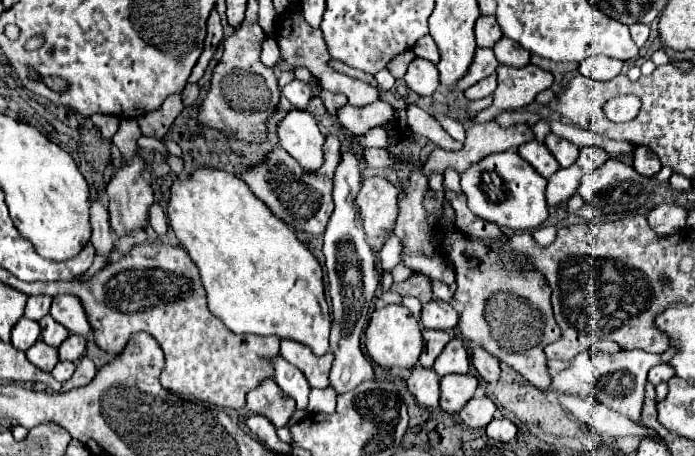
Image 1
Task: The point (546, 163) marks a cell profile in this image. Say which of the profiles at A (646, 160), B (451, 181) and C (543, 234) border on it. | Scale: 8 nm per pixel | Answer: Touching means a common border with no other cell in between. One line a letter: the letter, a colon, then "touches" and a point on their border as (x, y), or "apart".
A: apart
B: apart
C: apart

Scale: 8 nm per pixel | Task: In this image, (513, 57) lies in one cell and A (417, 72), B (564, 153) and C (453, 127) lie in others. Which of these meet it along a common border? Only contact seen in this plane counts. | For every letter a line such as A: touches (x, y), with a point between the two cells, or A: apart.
A: apart
B: apart
C: apart

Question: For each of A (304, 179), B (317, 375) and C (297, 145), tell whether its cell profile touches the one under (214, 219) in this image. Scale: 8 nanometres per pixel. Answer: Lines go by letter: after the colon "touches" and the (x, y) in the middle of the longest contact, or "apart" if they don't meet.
A: touches (265, 204)
B: touches (305, 345)
C: apart

